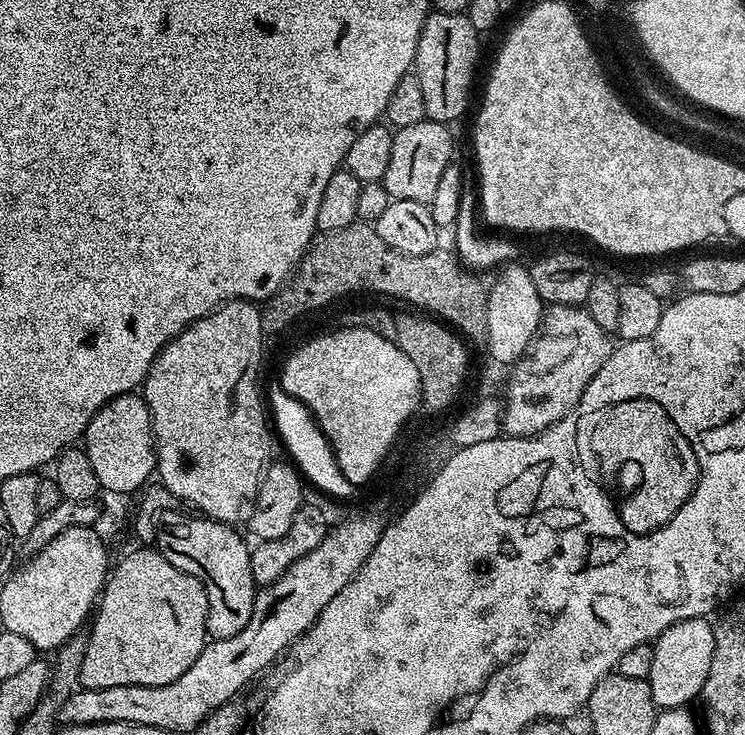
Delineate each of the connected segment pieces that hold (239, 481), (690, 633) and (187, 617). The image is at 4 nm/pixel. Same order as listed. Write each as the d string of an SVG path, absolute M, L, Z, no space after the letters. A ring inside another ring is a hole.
M226 300L220 307L213 310L208 316L201 320L192 321L189 328L181 330L170 343L163 348L154 358L154 362L148 371L142 385L142 395L152 419L152 436L156 439L156 472L159 483L170 490L185 505L193 504L197 513L203 514L210 520L220 520L224 524L235 525L240 515L245 515L246 509L255 501L256 491L260 488L260 479L264 477L264 469L270 463L268 455L272 452L272 440L270 435L270 416L266 411L266 400L262 395L262 384L260 388L260 363L264 360L264 339L266 333L262 326L260 317L261 309L250 300Z
M690 618L674 622L652 644L654 666L650 666L648 685L657 709L682 708L691 705L691 700L701 695L706 686L706 674L710 674L710 662L714 658L716 629L705 619Z
M152 546L137 547L137 552L115 561L104 584L102 599L91 621L92 634L87 637L85 660L79 683L86 688L106 686L166 686L174 678L182 678L198 654L202 654L210 637L208 634L208 595L197 576L170 566L166 558Z

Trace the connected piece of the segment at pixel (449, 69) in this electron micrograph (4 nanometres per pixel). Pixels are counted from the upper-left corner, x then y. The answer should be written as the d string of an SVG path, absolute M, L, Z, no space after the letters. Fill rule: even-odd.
M435 10L428 13L418 38L414 65L414 74L422 86L422 96L426 98L427 119L453 122L467 110L476 63L480 60L480 40L467 15Z

